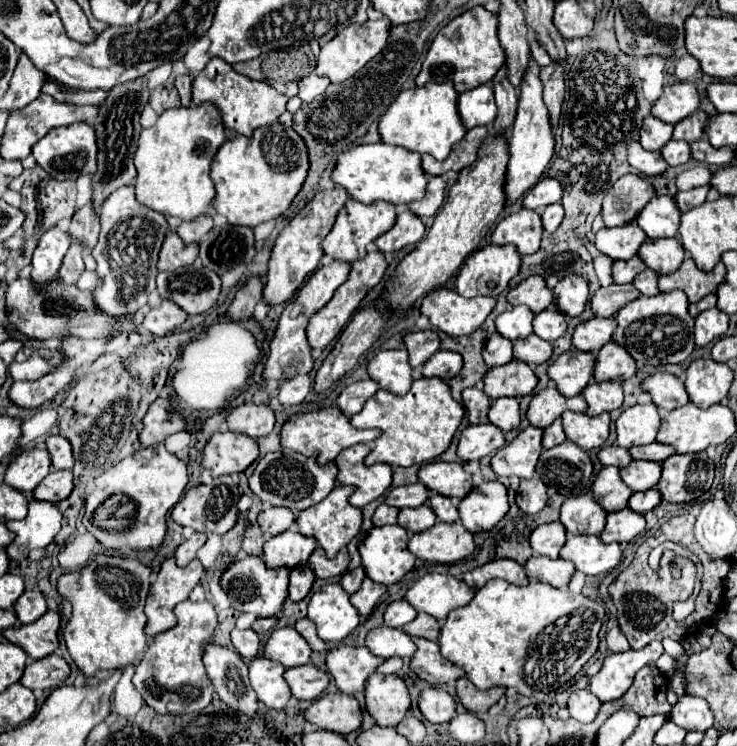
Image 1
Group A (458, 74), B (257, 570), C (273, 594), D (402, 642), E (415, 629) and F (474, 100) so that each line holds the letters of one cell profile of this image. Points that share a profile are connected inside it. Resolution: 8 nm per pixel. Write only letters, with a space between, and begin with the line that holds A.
A
B C
D
E
F

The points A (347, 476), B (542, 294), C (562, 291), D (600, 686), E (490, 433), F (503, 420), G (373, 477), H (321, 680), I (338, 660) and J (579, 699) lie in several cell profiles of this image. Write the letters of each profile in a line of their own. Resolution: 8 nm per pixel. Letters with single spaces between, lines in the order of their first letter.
A G
B
C
D
E
F
H
I
J

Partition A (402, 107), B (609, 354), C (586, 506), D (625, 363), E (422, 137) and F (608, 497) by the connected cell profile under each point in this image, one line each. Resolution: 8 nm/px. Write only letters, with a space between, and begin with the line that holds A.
A E
B D
C
F

